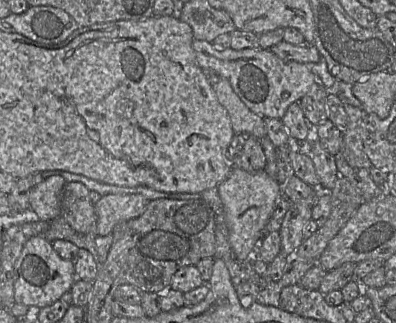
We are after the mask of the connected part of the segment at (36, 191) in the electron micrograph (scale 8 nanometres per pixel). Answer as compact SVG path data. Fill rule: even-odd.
M53 175L38 185L30 193L30 209L42 221L52 221L61 216L61 198L66 185L60 175Z

